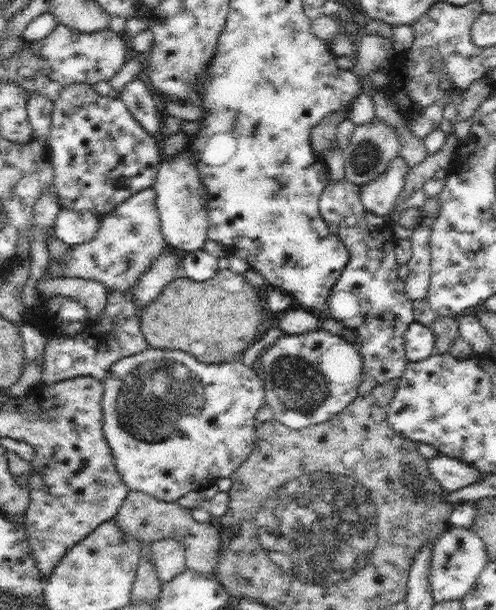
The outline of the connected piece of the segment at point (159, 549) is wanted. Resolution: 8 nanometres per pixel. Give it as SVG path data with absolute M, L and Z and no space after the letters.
M175 536L163 538L151 543L149 558L155 564L157 577L161 583L171 581L185 567L185 546Z

